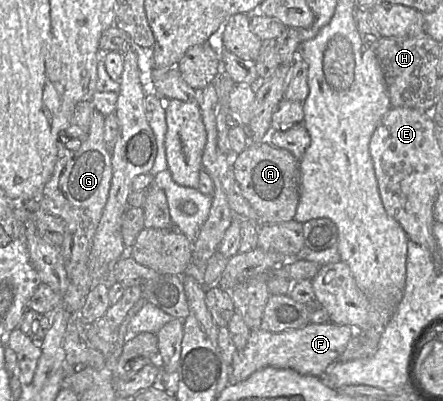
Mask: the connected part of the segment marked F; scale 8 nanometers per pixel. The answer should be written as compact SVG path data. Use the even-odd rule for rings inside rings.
M331 322L307 325L280 333L259 328L251 330L246 346L237 350L230 364L230 384L246 380L251 374L267 366L292 369L301 375L320 377L336 362L345 350L355 329Z

